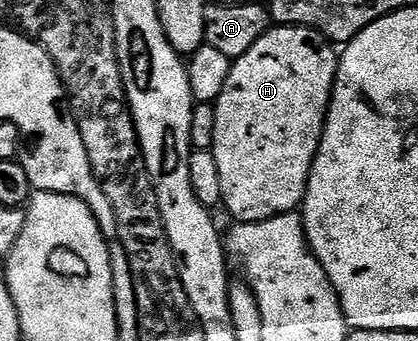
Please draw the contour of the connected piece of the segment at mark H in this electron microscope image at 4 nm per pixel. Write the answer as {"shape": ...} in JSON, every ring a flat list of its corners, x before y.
{"shape":[[283,25,273,26,250,53,233,62,226,89,214,104,216,120,211,151,214,161,218,161,223,210,228,210,236,223,261,223,270,217,291,215,303,204,336,84,337,62,337,48,321,31]]}

